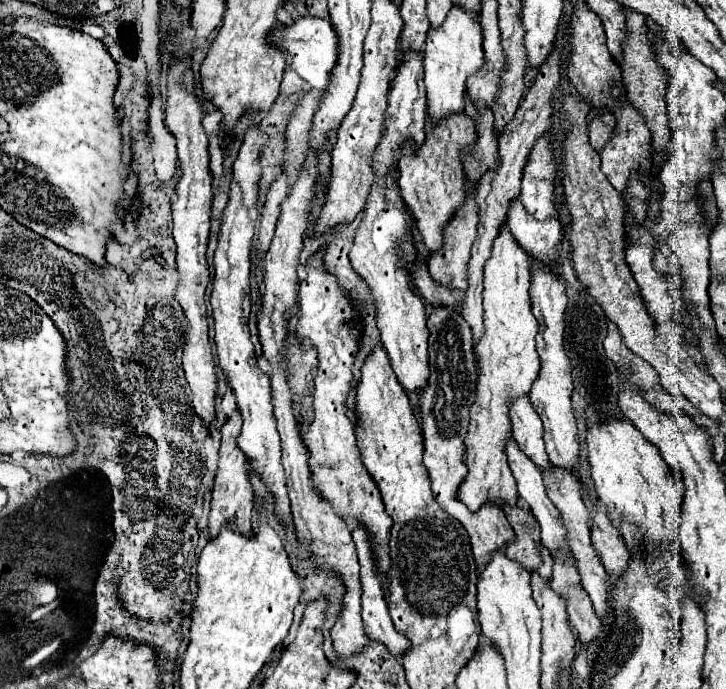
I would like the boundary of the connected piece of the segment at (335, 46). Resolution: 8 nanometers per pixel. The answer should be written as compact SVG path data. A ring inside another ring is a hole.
M299 18L297 22L293 22L291 26L285 28L277 28L271 34L271 42L279 48L285 48L289 54L289 64L291 68L309 82L311 88L317 90L327 90L329 82L331 82L331 72L337 66L337 58L339 58L339 36L333 28L333 24L329 20L321 20L321 18Z

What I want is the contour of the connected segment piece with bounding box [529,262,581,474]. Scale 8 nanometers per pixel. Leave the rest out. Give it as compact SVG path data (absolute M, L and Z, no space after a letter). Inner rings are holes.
M533 264L533 290L529 292L533 298L533 314L541 322L541 330L537 334L537 350L541 358L541 370L537 380L533 382L529 400L537 414L543 420L545 428L545 446L549 460L555 466L561 466L565 470L571 470L579 474L581 462L579 462L579 440L577 440L577 420L573 416L571 408L571 392L573 392L573 382L571 382L571 362L569 356L563 350L563 334L565 334L565 308L567 308L567 296L565 296L565 286L555 280L547 270L541 268L541 264Z

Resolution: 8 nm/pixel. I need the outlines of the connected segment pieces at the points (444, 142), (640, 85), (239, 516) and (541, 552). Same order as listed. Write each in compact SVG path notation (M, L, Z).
M459 114L457 118L449 118L449 122L441 122L441 126L433 126L433 134L427 132L425 146L413 154L407 150L401 156L401 196L409 206L415 226L427 246L429 254L435 254L443 246L443 228L451 222L457 210L465 202L467 194L467 178L463 172L463 158L471 154L477 144L475 130L469 130L469 116Z
M625 10L627 26L629 26L629 42L625 42L625 58L621 64L623 78L627 84L627 98L633 102L633 108L639 110L639 114L645 118L645 126L649 128L653 136L653 146L657 152L665 152L671 144L671 124L669 124L669 112L665 102L665 70L661 70L653 58L653 50L649 50L649 36L645 16L637 14L633 10Z
M239 410L233 412L233 416L225 422L221 428L221 448L219 448L219 468L215 476L215 488L213 488L213 498L211 498L211 514L209 514L209 534L215 538L219 534L219 528L223 522L233 520L237 522L237 530L249 532L253 530L253 488L249 482L249 458L245 452L237 446L237 438L241 432L241 414Z
M505 504L503 512L515 532L515 540L505 544L505 552L509 554L509 558L517 558L517 562L521 562L521 566L525 566L527 570L537 570L541 576L551 578L553 558L541 544L539 524L535 522L533 512L521 504Z

